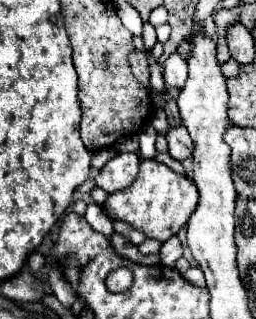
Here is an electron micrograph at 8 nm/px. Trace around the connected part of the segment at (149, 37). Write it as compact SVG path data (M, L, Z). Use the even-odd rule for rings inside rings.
M143 23L143 33L141 33L141 37L143 37L143 43L145 43L145 49L147 49L147 51L151 51L151 49L153 49L153 45L157 43L157 35L155 35L155 27L153 27L151 23Z

